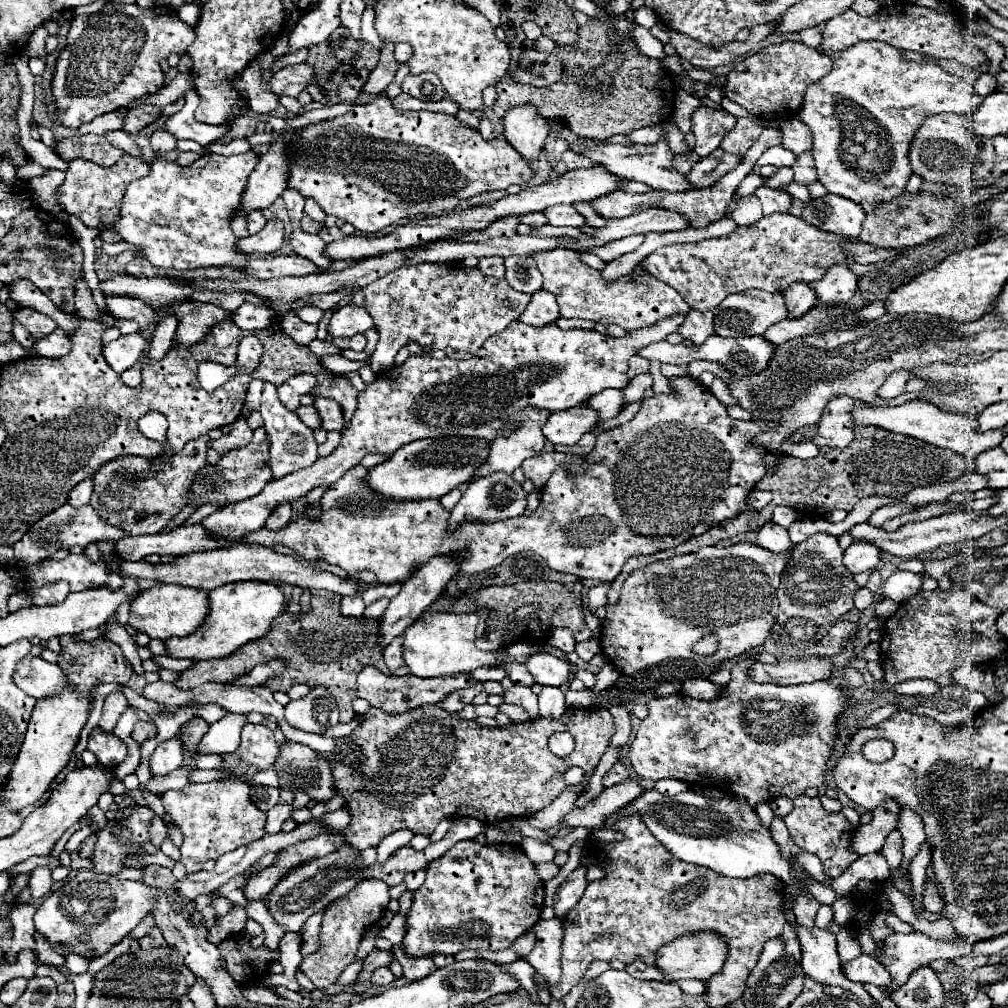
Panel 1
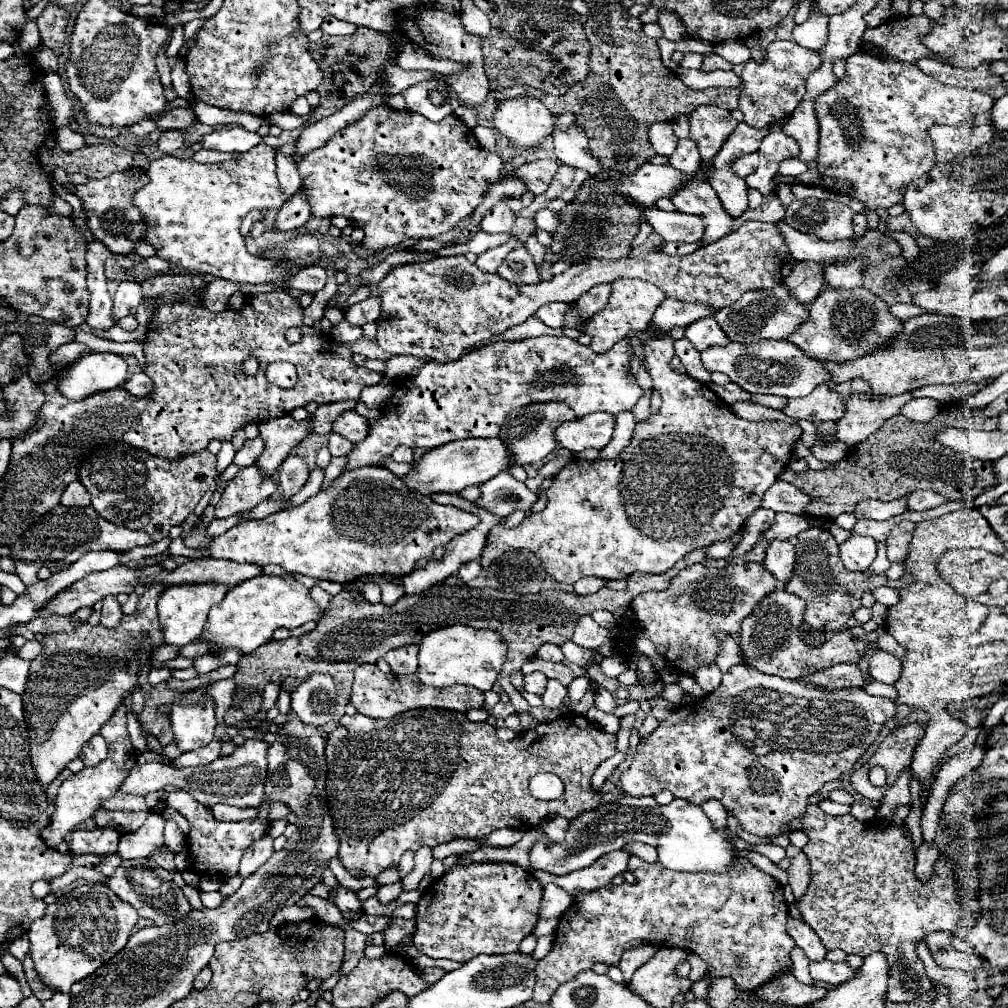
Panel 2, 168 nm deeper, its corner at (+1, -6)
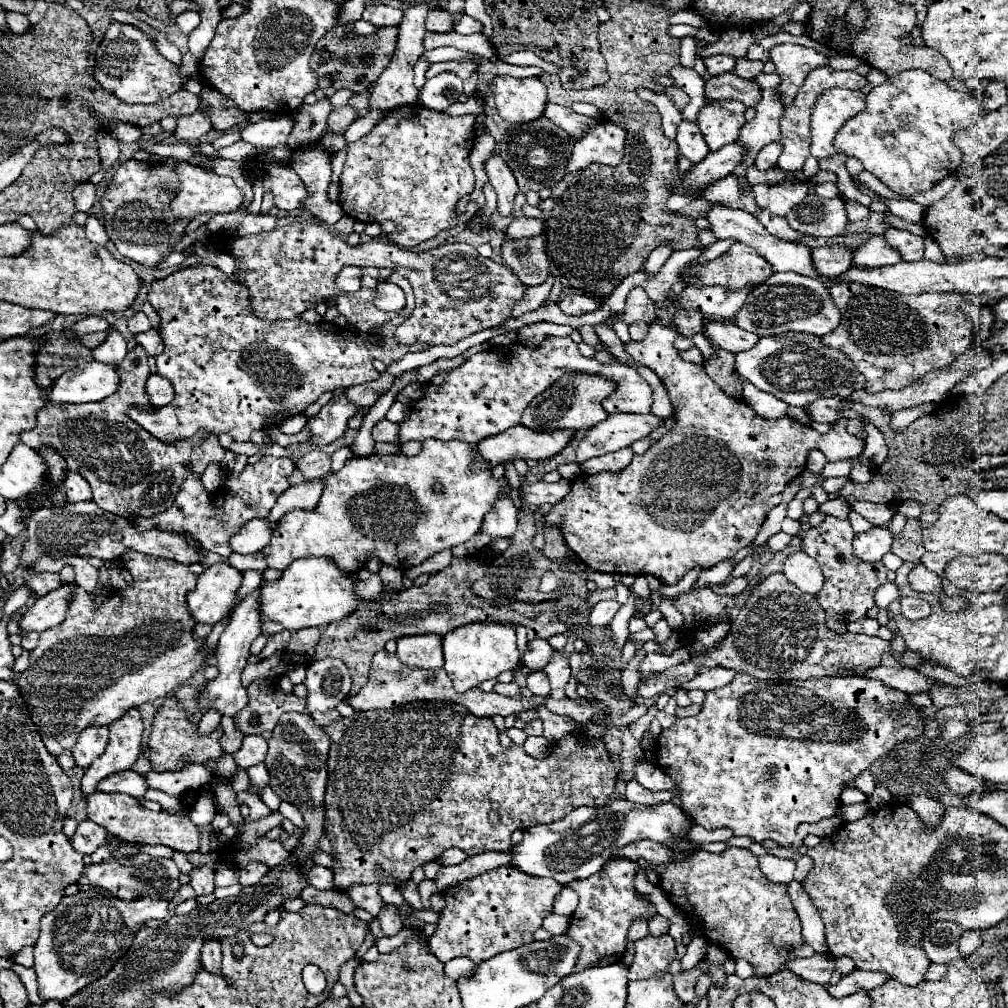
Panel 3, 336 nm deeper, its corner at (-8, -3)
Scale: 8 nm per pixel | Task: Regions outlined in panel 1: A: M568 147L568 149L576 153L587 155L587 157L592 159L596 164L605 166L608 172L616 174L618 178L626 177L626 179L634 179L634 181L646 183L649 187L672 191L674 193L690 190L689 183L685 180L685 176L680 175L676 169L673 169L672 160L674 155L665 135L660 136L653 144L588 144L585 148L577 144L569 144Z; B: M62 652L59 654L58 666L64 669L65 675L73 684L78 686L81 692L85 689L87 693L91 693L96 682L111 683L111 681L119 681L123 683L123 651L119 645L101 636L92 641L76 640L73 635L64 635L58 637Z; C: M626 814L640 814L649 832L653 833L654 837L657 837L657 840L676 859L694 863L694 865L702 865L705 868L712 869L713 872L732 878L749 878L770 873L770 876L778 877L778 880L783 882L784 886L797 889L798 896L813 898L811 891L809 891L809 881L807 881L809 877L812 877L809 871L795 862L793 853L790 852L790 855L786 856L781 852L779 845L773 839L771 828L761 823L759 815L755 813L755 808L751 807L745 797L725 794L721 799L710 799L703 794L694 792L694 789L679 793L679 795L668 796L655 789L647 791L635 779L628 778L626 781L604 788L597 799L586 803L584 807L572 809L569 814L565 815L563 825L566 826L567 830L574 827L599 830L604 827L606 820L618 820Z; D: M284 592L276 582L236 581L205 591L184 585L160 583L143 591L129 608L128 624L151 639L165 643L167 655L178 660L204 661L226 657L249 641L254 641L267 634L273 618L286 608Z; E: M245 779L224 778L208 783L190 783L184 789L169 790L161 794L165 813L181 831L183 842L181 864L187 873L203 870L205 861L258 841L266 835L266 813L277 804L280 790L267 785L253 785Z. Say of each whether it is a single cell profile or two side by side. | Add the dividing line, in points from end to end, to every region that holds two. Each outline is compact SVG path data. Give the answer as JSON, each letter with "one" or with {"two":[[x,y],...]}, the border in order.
{"A":"one","B":"one","C":{"two":[[646,790],[627,805],[613,812],[608,819]]},"D":{"two":[[208,591],[208,610],[200,625],[188,634],[181,636],[173,635],[164,642]]},"E":{"two":[[250,787],[248,791],[249,799],[265,813]]}}

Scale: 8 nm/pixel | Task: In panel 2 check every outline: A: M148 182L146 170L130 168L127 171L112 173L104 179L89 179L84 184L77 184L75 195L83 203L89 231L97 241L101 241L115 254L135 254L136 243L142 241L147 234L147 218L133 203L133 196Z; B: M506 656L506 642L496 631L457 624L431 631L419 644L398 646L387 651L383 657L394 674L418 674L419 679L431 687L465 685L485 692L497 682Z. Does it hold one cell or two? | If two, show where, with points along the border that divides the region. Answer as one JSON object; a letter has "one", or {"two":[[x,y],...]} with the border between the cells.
{"A":"one","B":{"two":[[419,644],[418,659],[416,673]]}}

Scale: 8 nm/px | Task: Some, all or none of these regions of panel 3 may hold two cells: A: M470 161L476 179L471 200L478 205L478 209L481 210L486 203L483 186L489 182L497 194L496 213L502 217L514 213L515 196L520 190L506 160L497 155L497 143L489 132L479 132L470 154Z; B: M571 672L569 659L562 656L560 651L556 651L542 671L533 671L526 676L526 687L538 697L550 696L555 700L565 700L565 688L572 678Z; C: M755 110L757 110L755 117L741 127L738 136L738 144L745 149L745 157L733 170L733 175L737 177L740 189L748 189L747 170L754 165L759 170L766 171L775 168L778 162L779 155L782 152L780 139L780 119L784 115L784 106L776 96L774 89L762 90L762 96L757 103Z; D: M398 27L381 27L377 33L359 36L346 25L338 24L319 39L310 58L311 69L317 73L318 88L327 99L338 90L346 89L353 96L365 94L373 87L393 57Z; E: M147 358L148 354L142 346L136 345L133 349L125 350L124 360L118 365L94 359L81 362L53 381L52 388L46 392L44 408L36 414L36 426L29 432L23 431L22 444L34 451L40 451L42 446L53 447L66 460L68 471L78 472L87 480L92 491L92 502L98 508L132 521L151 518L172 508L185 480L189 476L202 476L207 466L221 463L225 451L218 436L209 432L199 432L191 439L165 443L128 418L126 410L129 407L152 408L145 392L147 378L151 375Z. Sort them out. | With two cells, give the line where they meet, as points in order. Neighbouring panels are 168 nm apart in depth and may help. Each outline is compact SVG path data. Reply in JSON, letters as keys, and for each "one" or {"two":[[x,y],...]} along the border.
{"A":{"two":[[496,154],[494,153],[484,163],[484,169],[489,181]]},"B":{"two":[[543,670],[549,681],[548,695]]},"C":{"two":[[777,142],[771,141],[767,143],[756,154],[754,164]]},"D":"one","E":{"two":[[117,365],[120,380],[118,387],[103,399],[64,404],[54,403],[46,398]]}}

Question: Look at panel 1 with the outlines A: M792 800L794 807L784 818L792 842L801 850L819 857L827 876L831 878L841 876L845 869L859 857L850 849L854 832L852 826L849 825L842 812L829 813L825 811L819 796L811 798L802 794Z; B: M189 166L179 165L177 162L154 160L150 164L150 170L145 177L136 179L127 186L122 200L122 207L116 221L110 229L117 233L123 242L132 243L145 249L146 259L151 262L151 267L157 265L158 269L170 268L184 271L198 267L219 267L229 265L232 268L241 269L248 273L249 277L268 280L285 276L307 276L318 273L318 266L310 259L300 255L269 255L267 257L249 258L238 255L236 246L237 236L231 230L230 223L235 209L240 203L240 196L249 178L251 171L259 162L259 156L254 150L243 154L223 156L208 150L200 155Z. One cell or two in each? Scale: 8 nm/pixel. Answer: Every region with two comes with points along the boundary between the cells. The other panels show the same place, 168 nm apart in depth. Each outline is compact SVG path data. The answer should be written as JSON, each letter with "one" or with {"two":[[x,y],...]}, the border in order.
{"A":"one","B":"one"}

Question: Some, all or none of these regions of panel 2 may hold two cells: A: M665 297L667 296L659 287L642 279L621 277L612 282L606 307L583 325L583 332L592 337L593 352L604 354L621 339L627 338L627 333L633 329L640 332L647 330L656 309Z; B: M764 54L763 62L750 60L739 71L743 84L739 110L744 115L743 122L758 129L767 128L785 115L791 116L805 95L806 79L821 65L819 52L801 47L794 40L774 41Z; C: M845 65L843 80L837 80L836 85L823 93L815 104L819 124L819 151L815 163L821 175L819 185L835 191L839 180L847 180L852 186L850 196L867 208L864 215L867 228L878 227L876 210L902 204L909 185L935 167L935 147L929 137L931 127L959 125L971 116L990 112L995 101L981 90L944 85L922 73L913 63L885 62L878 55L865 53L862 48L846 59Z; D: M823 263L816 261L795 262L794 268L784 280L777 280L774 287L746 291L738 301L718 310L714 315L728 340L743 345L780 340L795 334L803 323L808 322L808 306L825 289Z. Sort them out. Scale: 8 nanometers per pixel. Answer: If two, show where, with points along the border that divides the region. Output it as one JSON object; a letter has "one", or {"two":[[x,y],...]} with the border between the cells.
{"A":"one","B":"one","C":"one","D":{"two":[[783,280],[788,290],[807,307]]}}

